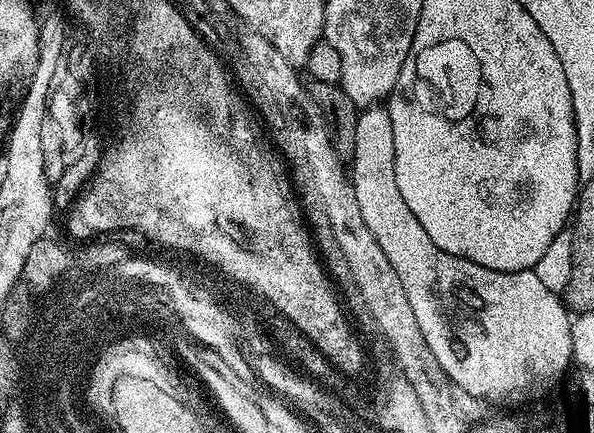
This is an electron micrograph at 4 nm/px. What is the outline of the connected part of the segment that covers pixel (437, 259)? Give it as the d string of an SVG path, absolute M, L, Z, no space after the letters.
M365 106L356 116L350 182L366 228L372 232L402 281L422 336L447 378L470 393L507 401L510 406L532 399L563 382L573 362L572 319L563 300L543 285L535 270L486 269L474 261L446 253L430 241L430 233L418 225L418 219L410 213L406 201L402 201L402 193L398 193L398 181L394 177L394 131L388 120L387 106Z

